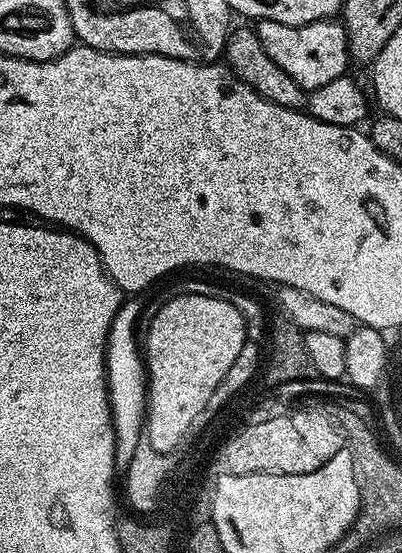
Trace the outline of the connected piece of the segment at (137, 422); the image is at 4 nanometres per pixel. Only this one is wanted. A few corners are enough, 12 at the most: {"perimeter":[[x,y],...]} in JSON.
{"perimeter":[[127,297],[107,336],[115,473],[132,464],[147,417],[147,365]]}

